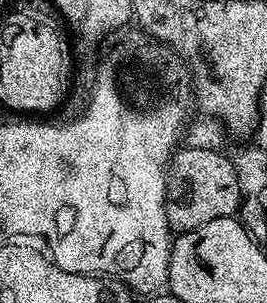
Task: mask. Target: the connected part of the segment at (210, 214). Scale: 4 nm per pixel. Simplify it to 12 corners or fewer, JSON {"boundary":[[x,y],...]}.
{"boundary":[[182,147],[167,168],[170,229],[236,217],[243,185],[221,150]]}

